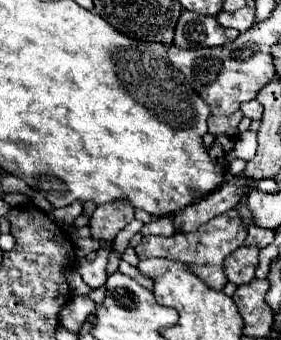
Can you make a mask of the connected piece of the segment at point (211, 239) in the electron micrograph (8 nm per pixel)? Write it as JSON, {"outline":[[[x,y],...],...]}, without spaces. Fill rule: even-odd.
{"outline":[[[230,209],[228,213],[222,213],[220,217],[214,217],[212,221],[204,223],[196,233],[174,233],[170,237],[142,237],[140,245],[134,247],[138,259],[150,259],[150,257],[164,257],[172,261],[184,263],[196,277],[200,277],[210,289],[222,291],[228,283],[224,277],[224,257],[228,257],[232,251],[242,247],[246,241],[246,229],[242,225],[242,219],[236,209]]]}

